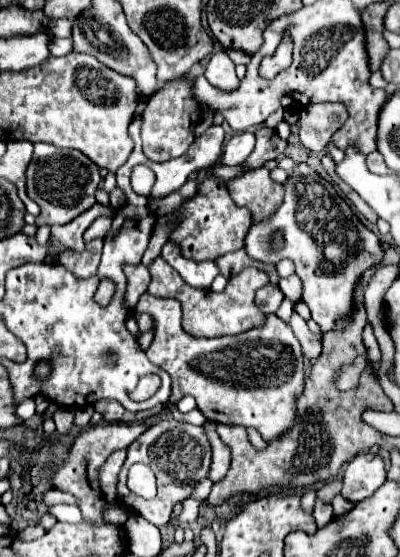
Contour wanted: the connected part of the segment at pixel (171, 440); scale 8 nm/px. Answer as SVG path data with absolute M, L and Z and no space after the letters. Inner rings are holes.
M162 418L156 424L152 424L146 430L146 434L140 434L128 446L128 456L126 456L126 462L118 476L118 496L122 496L122 504L126 504L124 508L138 512L142 518L152 522L154 526L162 526L162 524L170 522L172 506L176 502L188 498L194 484L208 474L208 468L210 468L210 444L206 440L204 430L200 426L180 422L174 418ZM134 462L146 462L156 474L158 494L152 500L144 500L126 488L126 472Z

